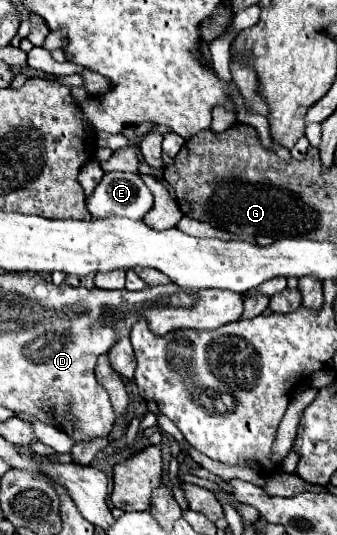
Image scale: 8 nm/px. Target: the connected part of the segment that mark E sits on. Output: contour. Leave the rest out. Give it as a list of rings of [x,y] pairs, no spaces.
[[[108,172],[86,198],[86,208],[94,218],[124,216],[130,220],[142,220],[152,208],[152,192],[138,174]]]

